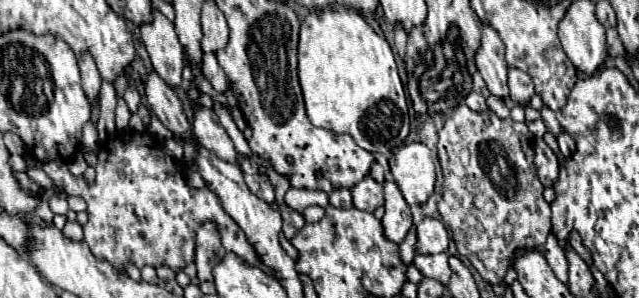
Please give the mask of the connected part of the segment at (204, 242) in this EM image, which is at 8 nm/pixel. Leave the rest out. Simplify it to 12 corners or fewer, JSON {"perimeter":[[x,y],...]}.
{"perimeter":[[215,222],[195,236],[197,278],[213,282],[211,268],[225,254]]}

